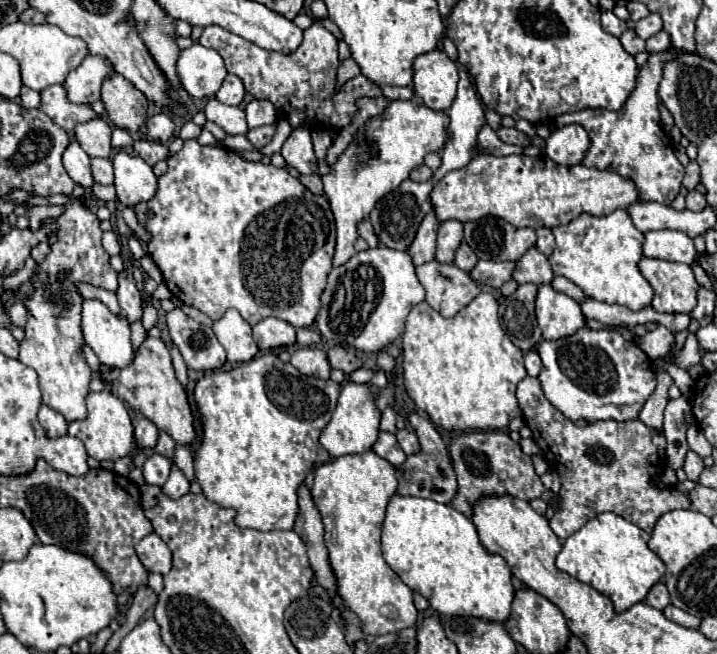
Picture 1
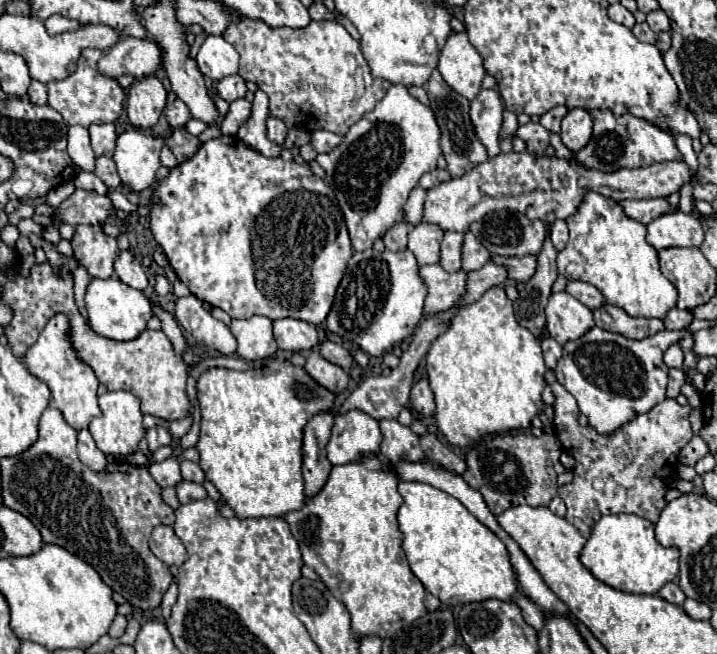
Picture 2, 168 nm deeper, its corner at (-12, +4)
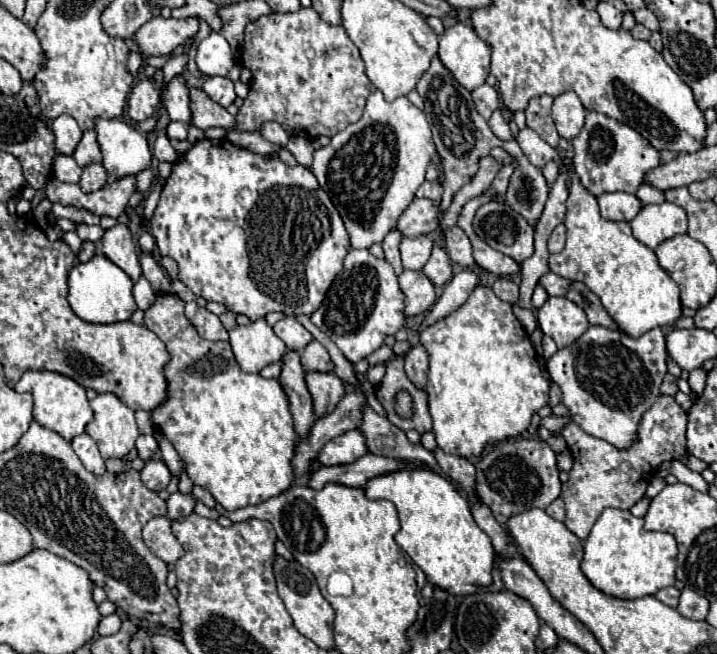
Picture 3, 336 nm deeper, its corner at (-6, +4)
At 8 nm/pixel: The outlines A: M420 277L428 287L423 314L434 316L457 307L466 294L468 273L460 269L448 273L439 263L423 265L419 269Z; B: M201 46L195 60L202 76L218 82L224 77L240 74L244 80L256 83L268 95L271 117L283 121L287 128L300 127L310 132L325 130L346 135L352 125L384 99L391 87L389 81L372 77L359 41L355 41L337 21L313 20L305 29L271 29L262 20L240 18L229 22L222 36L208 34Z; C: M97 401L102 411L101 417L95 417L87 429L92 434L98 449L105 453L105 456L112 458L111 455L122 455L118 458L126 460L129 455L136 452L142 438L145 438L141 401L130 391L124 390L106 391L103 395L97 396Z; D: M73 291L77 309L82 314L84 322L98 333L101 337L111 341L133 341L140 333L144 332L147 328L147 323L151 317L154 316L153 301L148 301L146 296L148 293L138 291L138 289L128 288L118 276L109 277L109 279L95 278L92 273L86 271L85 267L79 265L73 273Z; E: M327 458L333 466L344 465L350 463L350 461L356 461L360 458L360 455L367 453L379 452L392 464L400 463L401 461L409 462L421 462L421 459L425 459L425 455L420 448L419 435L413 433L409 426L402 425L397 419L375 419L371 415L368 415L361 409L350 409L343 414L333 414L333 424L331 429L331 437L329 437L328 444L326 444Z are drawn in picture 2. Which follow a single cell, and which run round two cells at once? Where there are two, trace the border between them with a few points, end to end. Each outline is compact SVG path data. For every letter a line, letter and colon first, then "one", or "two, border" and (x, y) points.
A: one
B: two, border (221, 37), (238, 54), (239, 73)
C: one
D: two, border (93, 276), (87, 284), (84, 295), (88, 322)
E: two, border (380, 420), (379, 429), (383, 439), (379, 445), (379, 451)

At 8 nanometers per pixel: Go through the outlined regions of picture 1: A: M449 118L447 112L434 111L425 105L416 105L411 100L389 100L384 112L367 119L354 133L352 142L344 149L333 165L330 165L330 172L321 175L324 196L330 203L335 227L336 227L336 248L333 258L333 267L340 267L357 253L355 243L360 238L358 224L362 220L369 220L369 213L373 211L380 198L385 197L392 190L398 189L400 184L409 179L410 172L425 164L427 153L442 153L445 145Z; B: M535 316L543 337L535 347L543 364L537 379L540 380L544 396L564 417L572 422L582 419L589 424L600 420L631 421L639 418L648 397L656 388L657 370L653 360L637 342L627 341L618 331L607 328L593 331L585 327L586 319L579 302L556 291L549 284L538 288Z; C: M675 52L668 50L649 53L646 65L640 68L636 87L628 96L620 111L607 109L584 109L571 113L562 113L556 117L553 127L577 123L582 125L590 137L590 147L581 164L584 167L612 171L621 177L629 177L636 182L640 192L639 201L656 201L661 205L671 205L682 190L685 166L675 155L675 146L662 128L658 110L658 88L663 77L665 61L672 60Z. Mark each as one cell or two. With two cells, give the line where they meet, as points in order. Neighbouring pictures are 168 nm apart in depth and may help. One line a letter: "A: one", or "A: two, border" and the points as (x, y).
A: one
B: two, border (584, 326), (556, 340), (543, 340)
C: one

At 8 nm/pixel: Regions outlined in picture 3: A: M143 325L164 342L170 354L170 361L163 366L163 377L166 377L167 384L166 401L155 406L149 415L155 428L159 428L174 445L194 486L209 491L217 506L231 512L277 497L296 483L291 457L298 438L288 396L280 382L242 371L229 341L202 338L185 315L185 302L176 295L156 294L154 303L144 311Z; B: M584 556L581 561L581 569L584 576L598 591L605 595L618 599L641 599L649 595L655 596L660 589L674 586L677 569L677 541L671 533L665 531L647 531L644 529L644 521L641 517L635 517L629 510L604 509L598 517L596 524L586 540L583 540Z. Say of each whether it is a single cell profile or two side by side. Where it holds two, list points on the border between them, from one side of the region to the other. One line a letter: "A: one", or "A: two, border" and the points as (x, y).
A: one
B: one

